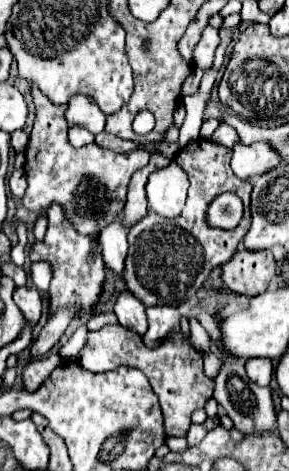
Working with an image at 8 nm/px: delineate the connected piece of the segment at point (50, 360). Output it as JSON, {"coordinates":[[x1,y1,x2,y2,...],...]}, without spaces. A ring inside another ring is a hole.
{"coordinates":[[57,354,29,360,29,362,23,366,23,372,21,372,23,390,35,392,35,390,41,386,41,382,51,374,51,370,53,370,59,362,61,362,61,356,57,356]]}

